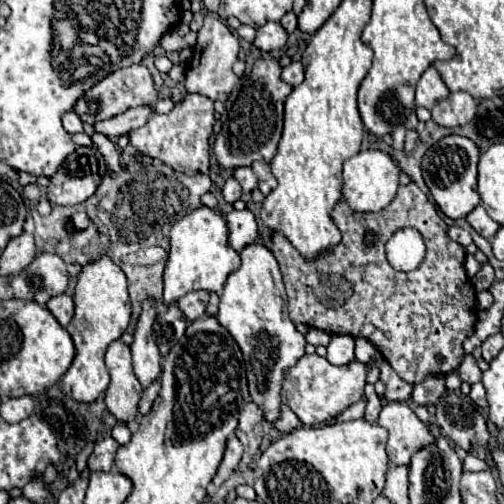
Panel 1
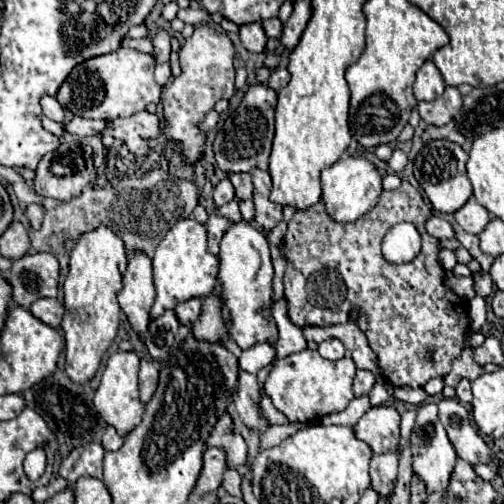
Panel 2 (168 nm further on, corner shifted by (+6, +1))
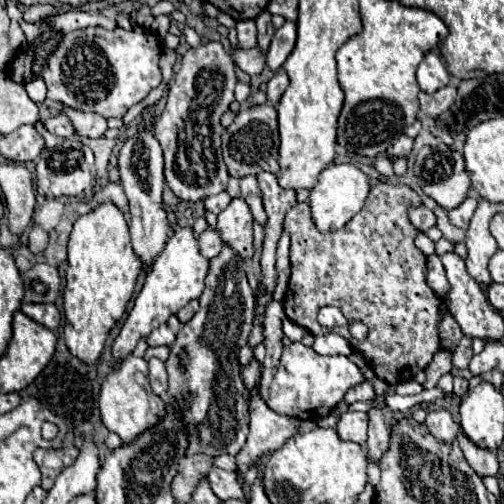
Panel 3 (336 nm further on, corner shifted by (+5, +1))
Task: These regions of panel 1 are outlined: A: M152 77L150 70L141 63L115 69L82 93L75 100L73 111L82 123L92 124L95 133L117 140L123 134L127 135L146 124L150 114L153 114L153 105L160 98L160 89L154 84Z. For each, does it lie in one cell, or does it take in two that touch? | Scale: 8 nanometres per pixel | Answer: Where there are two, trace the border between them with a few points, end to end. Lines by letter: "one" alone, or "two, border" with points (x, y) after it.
A: two, border (152, 106), (142, 105), (128, 108), (108, 119), (96, 121), (93, 125)

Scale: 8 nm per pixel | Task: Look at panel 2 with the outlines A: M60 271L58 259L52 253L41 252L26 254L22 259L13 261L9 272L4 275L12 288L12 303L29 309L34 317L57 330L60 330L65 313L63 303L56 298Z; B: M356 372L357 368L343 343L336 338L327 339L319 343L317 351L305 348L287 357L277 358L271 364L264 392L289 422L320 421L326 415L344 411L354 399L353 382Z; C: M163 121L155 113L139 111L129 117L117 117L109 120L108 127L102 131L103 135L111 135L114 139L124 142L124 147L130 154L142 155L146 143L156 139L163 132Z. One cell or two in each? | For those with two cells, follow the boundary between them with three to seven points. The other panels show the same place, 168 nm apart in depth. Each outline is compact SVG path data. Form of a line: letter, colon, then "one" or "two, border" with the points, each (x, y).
A: two, border (55, 298), (38, 298), (29, 308)
B: two, border (317, 350), (324, 358), (330, 360), (336, 360), (348, 353)
C: one

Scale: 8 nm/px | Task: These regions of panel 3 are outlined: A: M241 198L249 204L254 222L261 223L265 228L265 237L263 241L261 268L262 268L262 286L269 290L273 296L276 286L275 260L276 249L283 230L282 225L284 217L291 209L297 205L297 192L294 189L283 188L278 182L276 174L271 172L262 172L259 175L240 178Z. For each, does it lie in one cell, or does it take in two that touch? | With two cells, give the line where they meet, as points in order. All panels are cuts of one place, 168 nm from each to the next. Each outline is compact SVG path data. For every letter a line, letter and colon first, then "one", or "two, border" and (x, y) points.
A: two, border (256, 176), (261, 191), (261, 202), (266, 215), (264, 226)

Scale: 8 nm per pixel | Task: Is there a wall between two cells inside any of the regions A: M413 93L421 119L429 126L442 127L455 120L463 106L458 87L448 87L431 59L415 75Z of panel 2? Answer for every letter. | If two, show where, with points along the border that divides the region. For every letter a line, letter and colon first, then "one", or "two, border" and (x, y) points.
A: two, border (447, 86), (440, 96), (428, 101), (422, 100), (417, 102)

